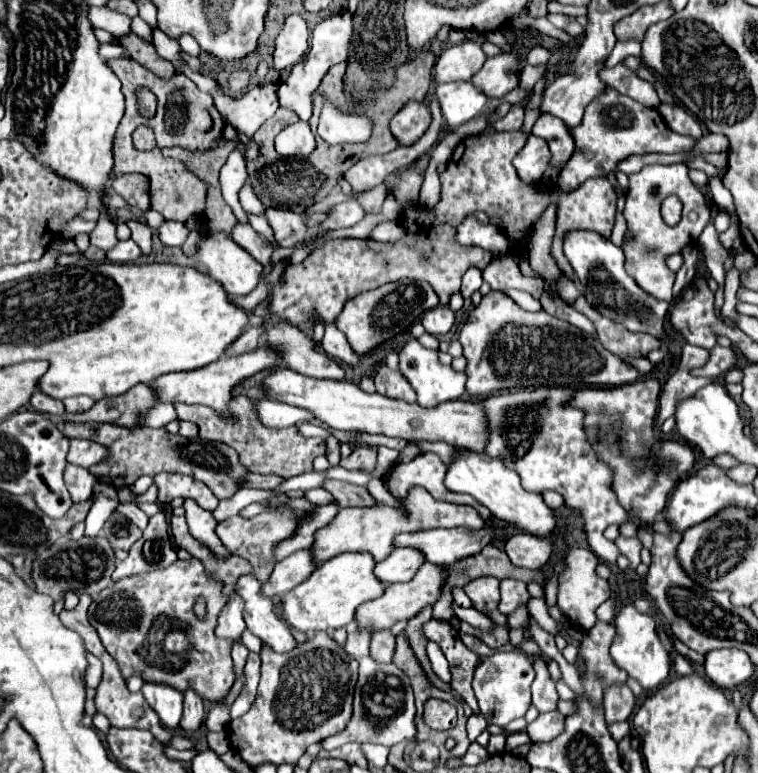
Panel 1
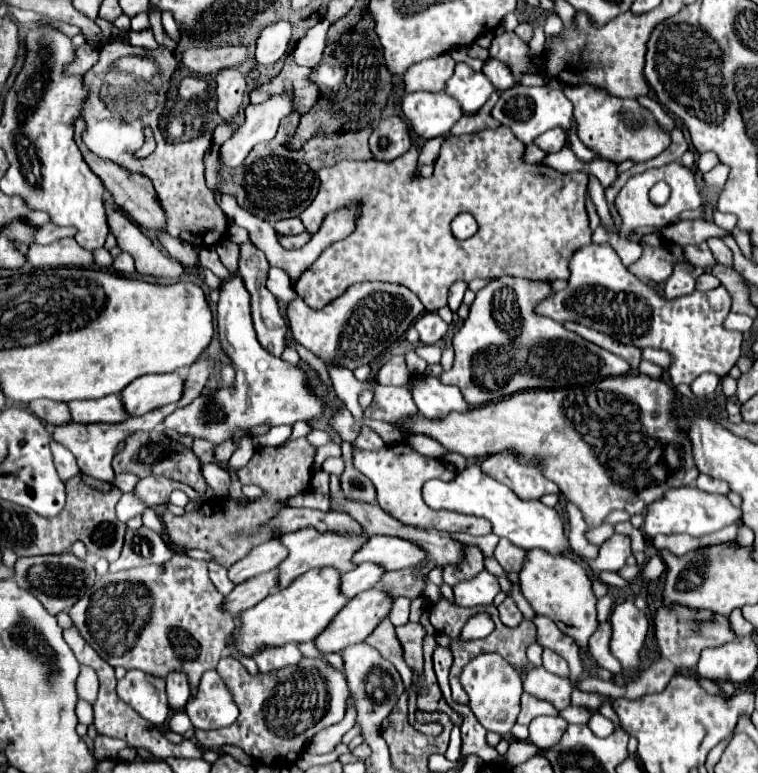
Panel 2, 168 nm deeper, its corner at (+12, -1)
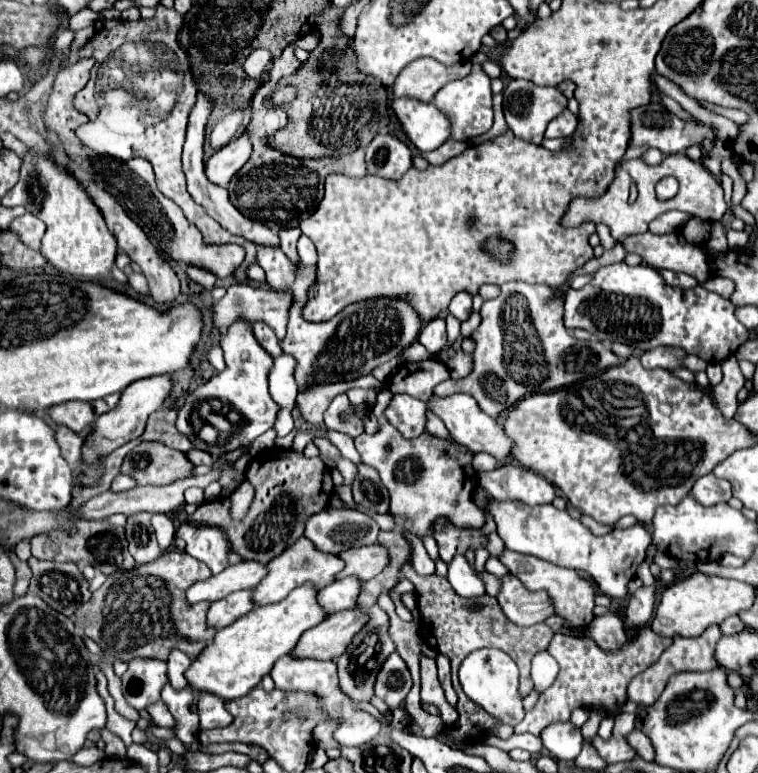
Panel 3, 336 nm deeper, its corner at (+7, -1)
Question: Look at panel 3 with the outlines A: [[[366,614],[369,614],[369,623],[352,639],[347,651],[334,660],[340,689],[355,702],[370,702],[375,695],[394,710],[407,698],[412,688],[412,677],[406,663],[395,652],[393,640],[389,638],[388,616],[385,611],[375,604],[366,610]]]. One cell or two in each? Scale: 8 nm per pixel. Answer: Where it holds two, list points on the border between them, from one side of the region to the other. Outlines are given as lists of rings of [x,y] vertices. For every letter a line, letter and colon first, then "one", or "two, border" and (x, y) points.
A: two, border (394, 652), (380, 665), (375, 673), (373, 679), (374, 694)

